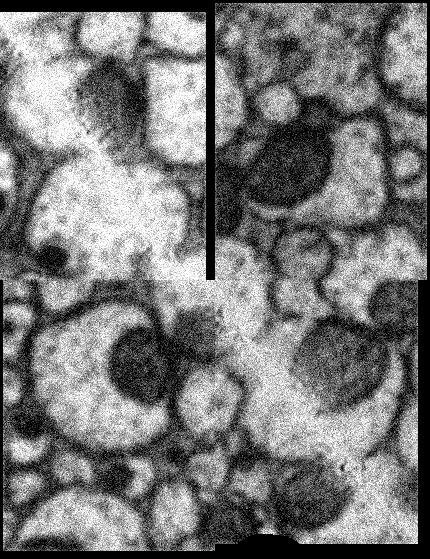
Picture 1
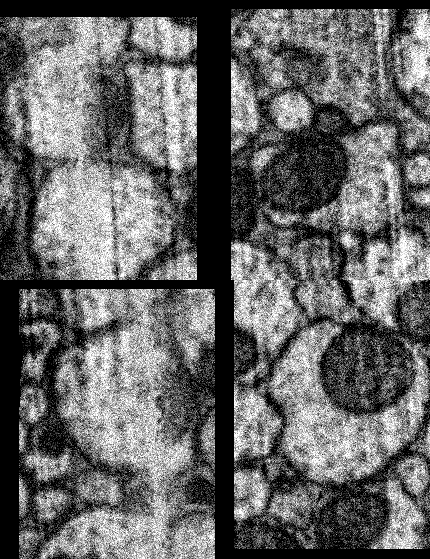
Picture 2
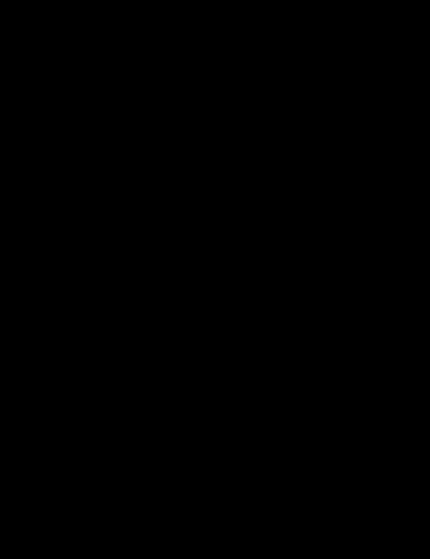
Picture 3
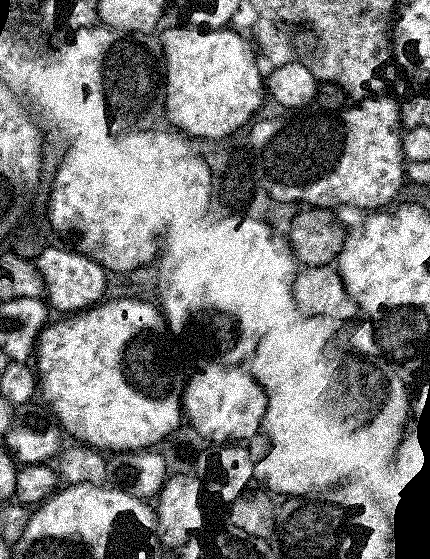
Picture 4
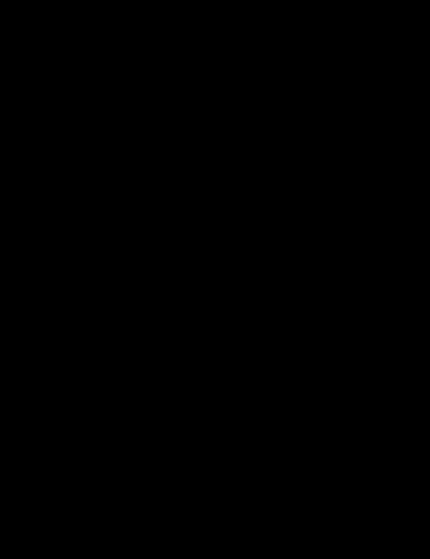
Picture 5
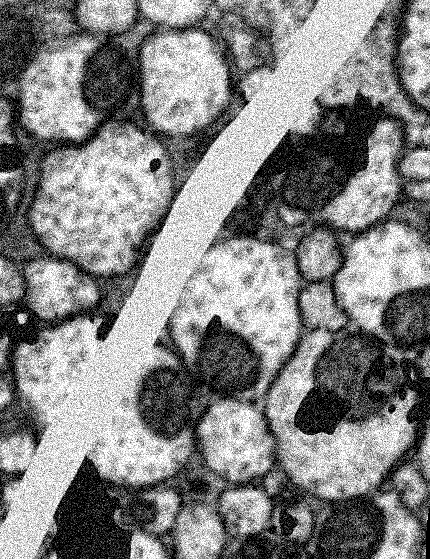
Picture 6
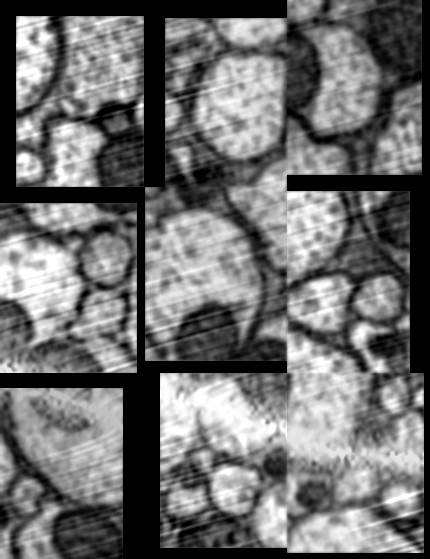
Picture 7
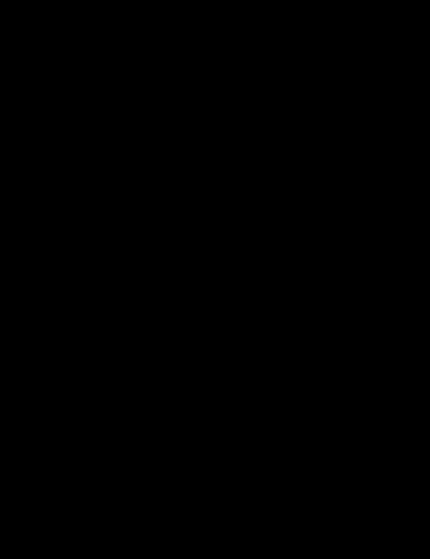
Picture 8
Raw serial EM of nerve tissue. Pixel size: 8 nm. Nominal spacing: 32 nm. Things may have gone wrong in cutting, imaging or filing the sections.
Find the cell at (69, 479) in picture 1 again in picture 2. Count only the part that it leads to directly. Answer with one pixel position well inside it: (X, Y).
(95, 487)

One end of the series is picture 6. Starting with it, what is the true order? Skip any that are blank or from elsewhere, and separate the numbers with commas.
6, 7, 2, 4, 1

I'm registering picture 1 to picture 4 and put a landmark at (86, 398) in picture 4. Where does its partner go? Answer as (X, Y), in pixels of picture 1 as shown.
(77, 402)

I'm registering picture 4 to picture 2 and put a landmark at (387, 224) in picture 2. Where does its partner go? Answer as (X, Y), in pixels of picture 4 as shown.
(389, 199)

